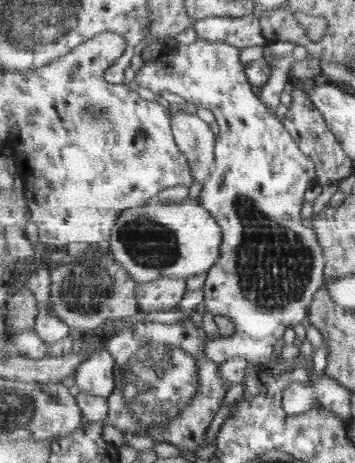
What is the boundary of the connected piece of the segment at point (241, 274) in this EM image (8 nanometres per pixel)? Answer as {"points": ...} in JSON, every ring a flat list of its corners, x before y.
{"points":[[197,38,194,43,178,45,176,50,160,58,160,64,166,62,166,68,158,68,158,86,156,70,151,70,150,63,144,63,136,80,142,84,144,75,144,86,148,82,154,92,170,90,197,107,211,110,216,118,220,128,215,144,216,162,211,175,203,183,197,201,211,211,223,227,223,245,219,262,207,273,204,304,212,315,230,318,236,331,229,337,206,339,202,352,204,357,220,365,234,358,268,365,284,332,288,327,300,325,309,316,315,295,328,285,325,274,327,259,314,228,302,224,306,192,317,184,319,178,316,162,300,150,299,143,292,138,283,120,260,98,259,91,248,79,247,66,240,60,240,49,232,43]]}

